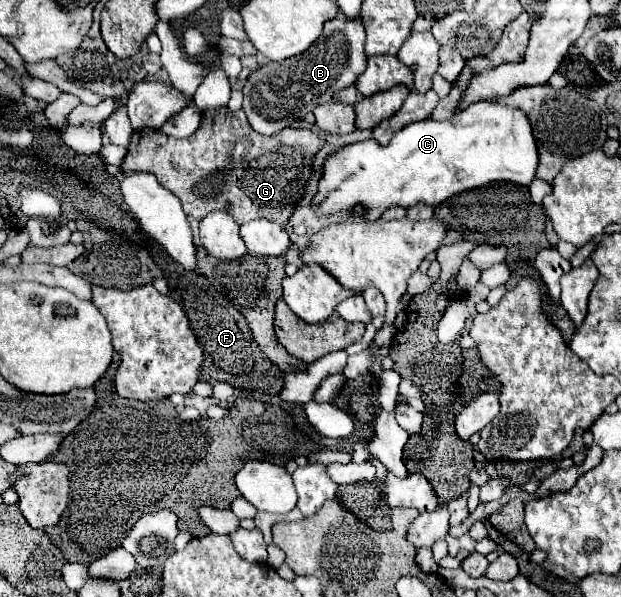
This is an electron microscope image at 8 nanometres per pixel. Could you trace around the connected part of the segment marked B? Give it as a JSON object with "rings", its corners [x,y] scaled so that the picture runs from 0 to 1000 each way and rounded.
{"rings":[[[536,32],[523,39],[520,59],[507,69],[507,75],[501,75],[501,82],[462,102],[430,106],[427,112],[407,119],[391,142],[391,186],[398,189],[404,213],[420,226],[449,223],[501,189],[507,176],[530,169],[546,149],[568,142],[591,112],[585,75],[588,55],[581,35]]]}

